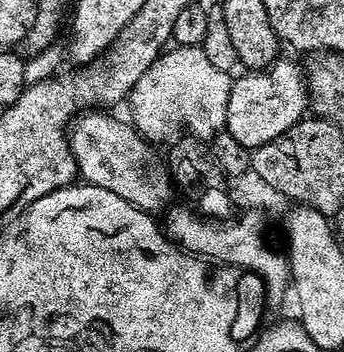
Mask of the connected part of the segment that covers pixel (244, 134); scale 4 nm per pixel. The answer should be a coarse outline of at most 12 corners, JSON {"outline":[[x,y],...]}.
{"outline":[[301,65],[232,81],[224,126],[257,148],[309,111]]}

